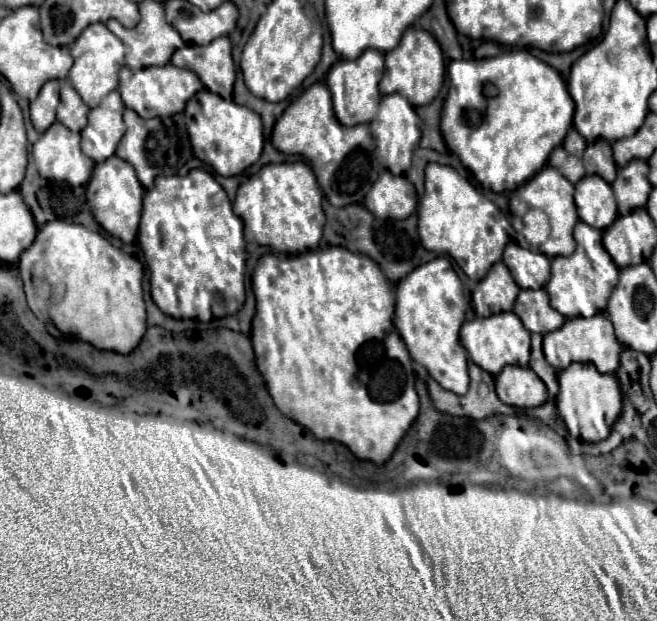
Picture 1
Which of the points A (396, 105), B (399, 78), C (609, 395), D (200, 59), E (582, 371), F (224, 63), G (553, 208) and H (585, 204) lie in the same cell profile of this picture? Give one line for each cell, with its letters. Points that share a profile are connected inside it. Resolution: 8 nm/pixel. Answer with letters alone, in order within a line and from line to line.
A
B
C E
D F
G
H

